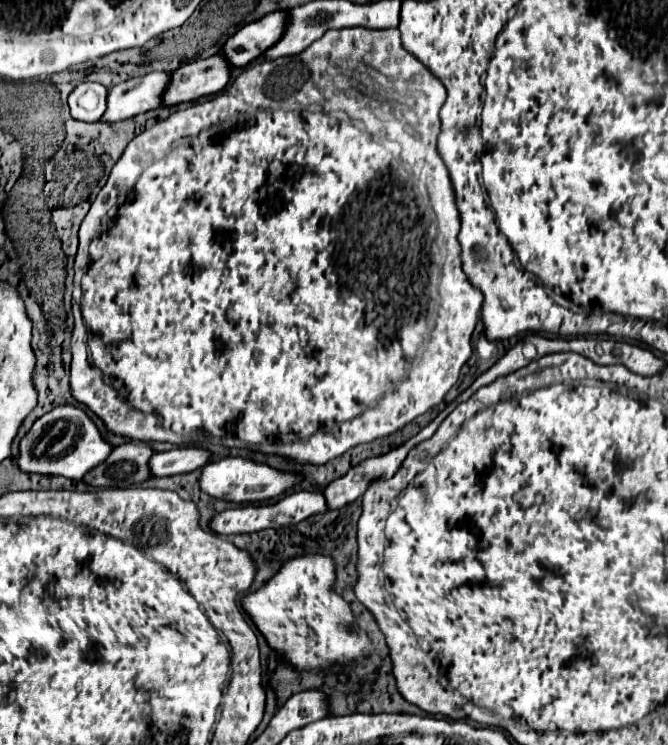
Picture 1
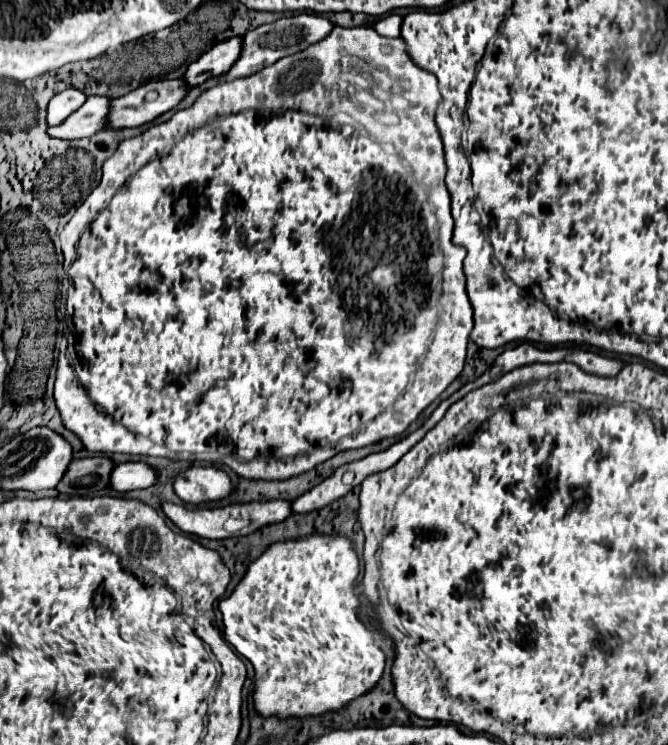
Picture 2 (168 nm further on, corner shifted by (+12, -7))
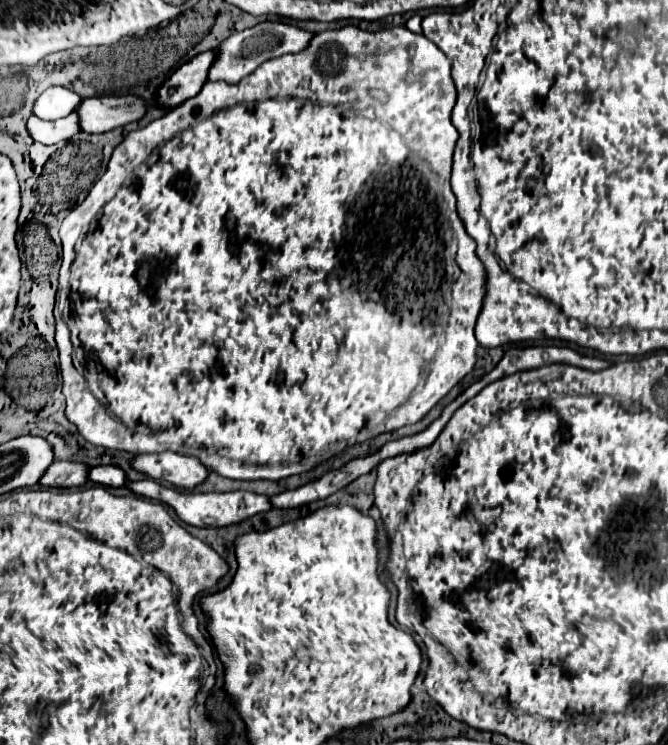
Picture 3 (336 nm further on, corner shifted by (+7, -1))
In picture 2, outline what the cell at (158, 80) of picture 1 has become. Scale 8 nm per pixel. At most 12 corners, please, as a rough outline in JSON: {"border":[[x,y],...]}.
{"border":[[90,96],[50,138],[76,140],[104,130],[106,96]]}

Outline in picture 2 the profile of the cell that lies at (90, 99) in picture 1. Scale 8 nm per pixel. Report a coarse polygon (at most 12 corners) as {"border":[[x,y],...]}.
{"border":[[76,88],[56,94],[48,102],[48,126],[62,124],[84,102]]}

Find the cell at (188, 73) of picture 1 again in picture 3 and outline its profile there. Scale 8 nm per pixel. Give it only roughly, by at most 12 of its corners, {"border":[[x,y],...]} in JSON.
{"border":[[139,96],[85,98],[81,130],[95,134],[141,120]]}

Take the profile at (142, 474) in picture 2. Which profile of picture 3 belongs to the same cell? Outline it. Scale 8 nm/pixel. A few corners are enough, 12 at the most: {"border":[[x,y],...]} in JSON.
{"border":[[117,464],[95,466],[89,480],[103,486],[125,486],[127,474]]}

